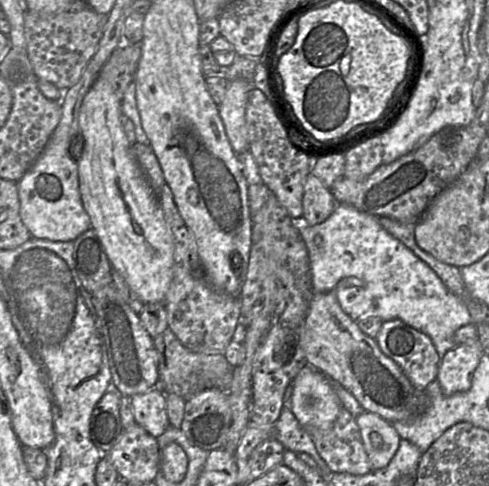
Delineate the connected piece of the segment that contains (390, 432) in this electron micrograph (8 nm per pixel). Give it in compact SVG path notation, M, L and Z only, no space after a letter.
M364 411L356 418L371 470L386 467L395 455L400 436L393 425L377 414Z

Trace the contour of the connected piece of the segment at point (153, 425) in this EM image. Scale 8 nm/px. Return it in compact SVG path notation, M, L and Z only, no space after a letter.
M155 387L130 399L135 422L157 439L170 425L165 393L160 387Z

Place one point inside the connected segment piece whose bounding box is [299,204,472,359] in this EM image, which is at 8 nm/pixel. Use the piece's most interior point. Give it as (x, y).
(371, 273)

